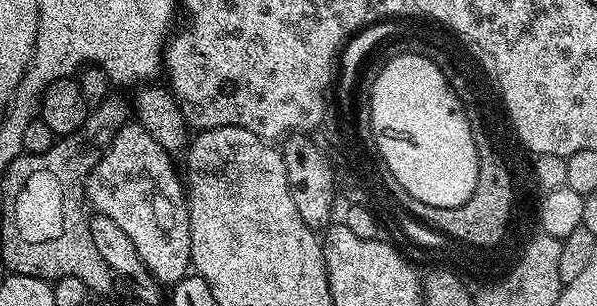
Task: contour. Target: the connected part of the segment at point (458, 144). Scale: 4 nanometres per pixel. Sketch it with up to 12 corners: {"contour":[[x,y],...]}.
{"contour":[[424,55],[378,67],[371,138],[407,198],[473,196],[467,113]]}

